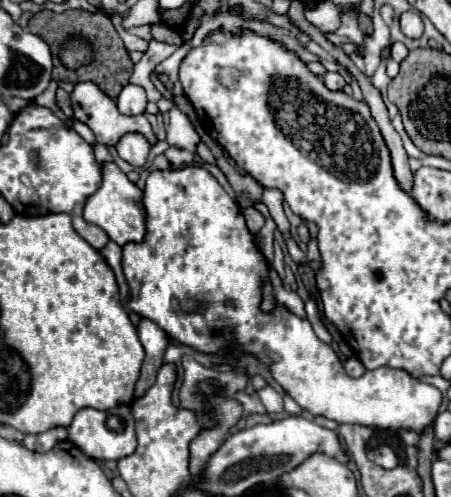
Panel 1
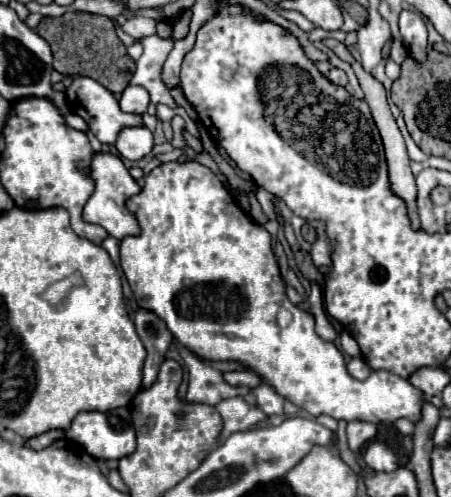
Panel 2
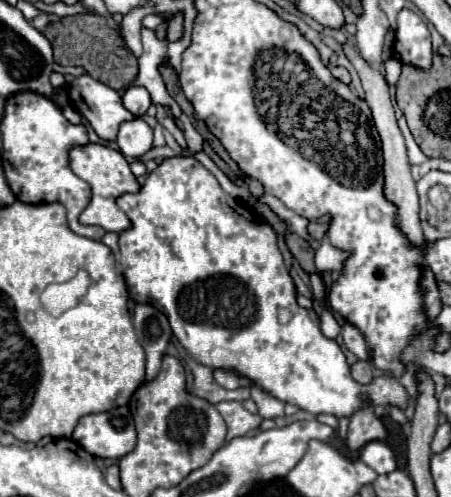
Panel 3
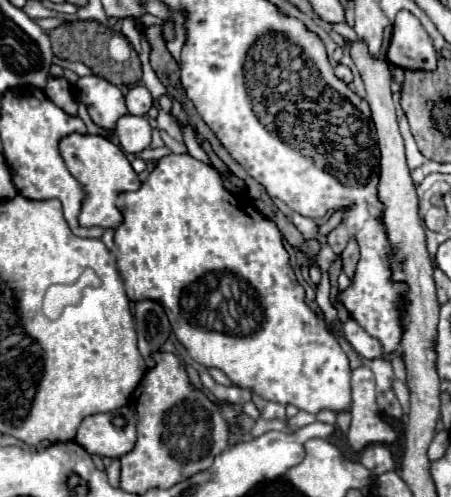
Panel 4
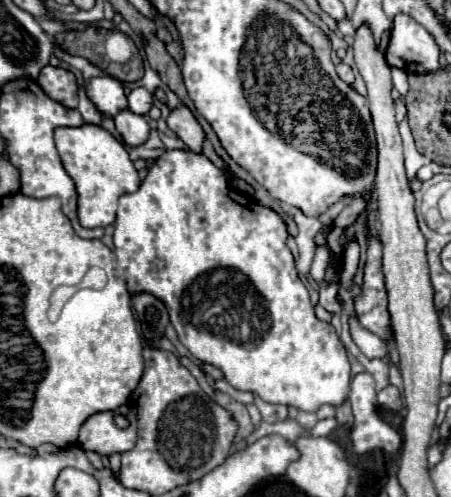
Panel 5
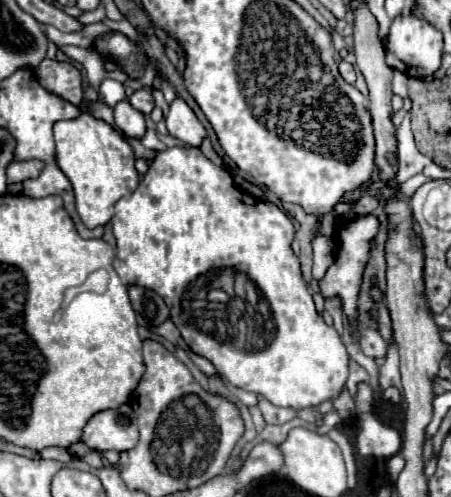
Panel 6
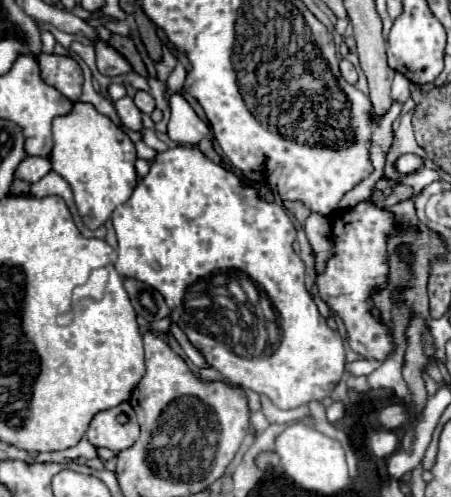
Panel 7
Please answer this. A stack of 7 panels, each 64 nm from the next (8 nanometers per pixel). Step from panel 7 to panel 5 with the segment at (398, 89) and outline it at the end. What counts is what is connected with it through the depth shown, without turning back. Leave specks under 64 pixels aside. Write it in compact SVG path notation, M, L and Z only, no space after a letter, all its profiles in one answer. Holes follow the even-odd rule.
M392 68L392 82L394 82L394 88L396 88L402 96L406 96L406 92L408 92L406 72L404 72L404 70L400 70L400 68Z

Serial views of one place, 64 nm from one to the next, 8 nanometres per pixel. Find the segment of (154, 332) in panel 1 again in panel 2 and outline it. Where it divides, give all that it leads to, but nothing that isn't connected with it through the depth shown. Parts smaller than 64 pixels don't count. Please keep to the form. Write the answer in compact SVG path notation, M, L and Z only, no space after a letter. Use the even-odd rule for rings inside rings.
M138 310L134 324L136 324L136 332L148 352L146 362L144 362L142 388L150 388L158 376L160 364L166 358L168 346L172 342L172 334L168 332L166 324L156 314L152 314L148 310Z

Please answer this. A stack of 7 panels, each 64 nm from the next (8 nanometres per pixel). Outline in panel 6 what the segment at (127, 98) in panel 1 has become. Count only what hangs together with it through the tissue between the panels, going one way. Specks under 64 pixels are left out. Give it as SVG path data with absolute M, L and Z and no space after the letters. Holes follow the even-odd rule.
M136 90L128 102L142 114L150 114L152 108L154 108L154 98L152 98L152 92L150 90Z

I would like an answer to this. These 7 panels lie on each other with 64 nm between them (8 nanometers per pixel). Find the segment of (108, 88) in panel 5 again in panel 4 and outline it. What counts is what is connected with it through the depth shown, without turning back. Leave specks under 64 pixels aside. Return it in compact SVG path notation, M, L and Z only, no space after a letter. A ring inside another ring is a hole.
M94 74L80 78L74 84L74 94L76 100L86 106L92 122L106 132L112 132L116 128L116 120L128 114L120 88Z

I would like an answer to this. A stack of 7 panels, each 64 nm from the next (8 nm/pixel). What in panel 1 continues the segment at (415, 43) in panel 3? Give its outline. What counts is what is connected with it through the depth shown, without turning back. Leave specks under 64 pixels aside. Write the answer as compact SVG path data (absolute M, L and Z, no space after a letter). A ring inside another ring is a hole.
M410 10L410 12L404 12L400 16L400 28L402 32L408 36L408 38L418 38L422 36L422 30L424 30L424 24L420 20L420 14Z

